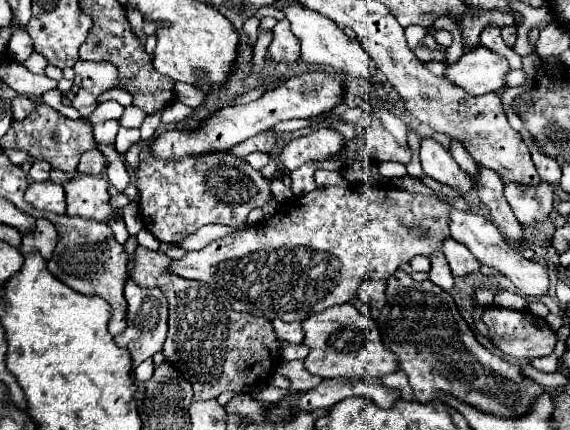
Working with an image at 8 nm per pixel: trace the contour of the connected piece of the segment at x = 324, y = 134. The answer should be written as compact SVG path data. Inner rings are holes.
M319 128L301 138L291 140L279 152L279 162L283 164L285 170L291 172L299 168L301 164L315 162L315 160L327 160L329 156L339 152L343 142L345 142L343 136L335 132L333 128Z

